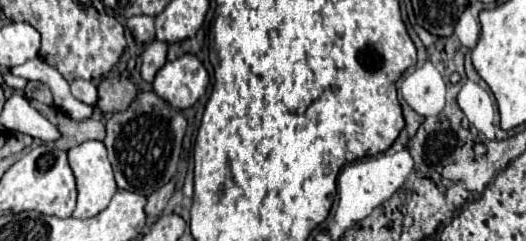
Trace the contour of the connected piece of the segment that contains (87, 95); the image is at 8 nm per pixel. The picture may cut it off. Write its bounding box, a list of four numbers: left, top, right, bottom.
[71,79,97,105]

